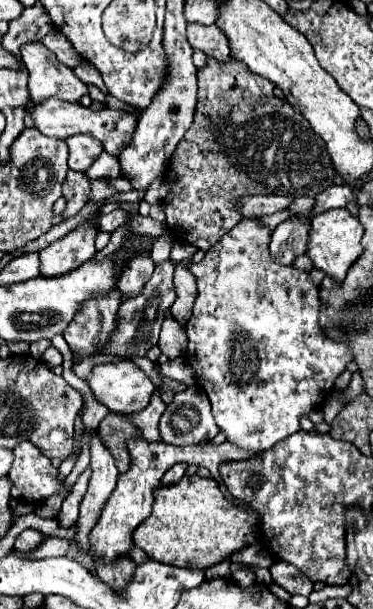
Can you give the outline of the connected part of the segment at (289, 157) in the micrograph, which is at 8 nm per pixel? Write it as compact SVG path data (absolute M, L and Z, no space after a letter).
M215 59L207 61L207 67L197 73L199 91L195 119L185 131L185 137L177 145L171 167L167 171L167 183L171 187L169 195L163 201L169 229L177 231L185 243L195 245L197 249L209 251L227 231L231 231L241 215L233 211L233 201L241 195L289 195L291 199L299 197L317 197L317 193L333 185L333 161L327 155L325 143L309 127L309 121L299 113L297 107L289 105L283 99L273 95L275 85L249 71L245 63L231 59L229 63L217 63Z

